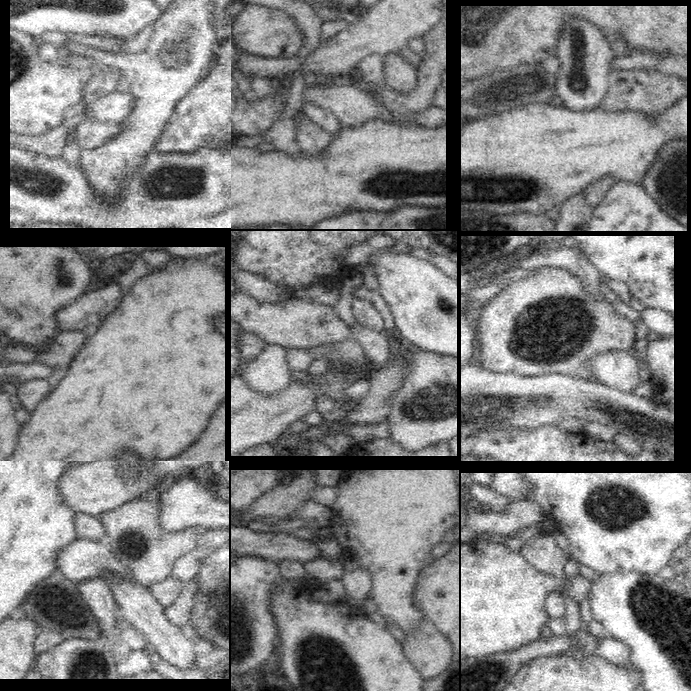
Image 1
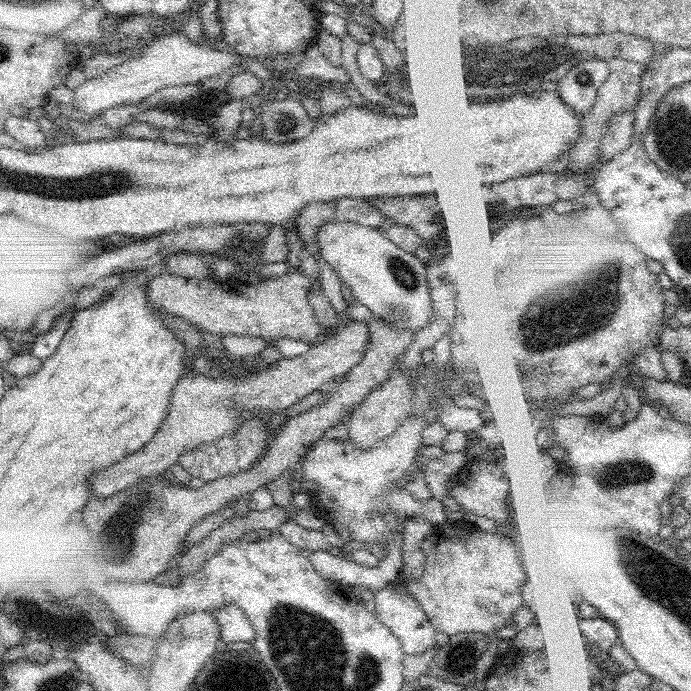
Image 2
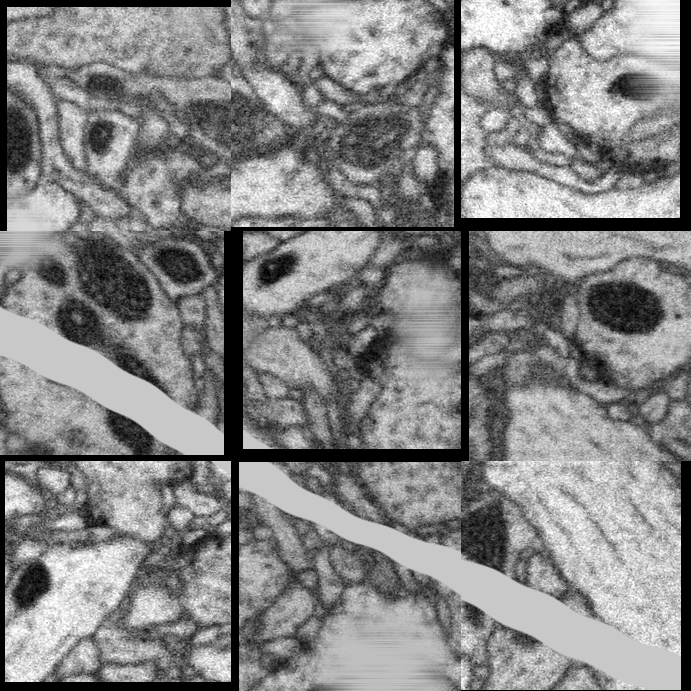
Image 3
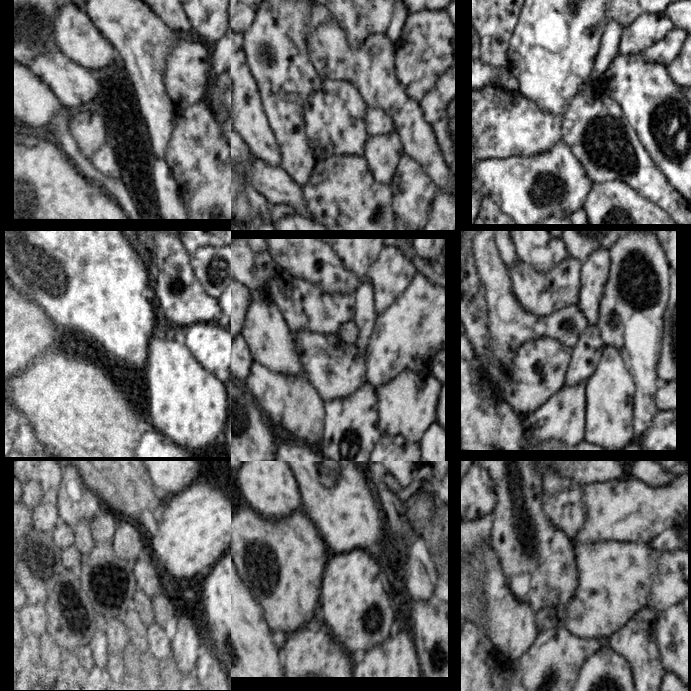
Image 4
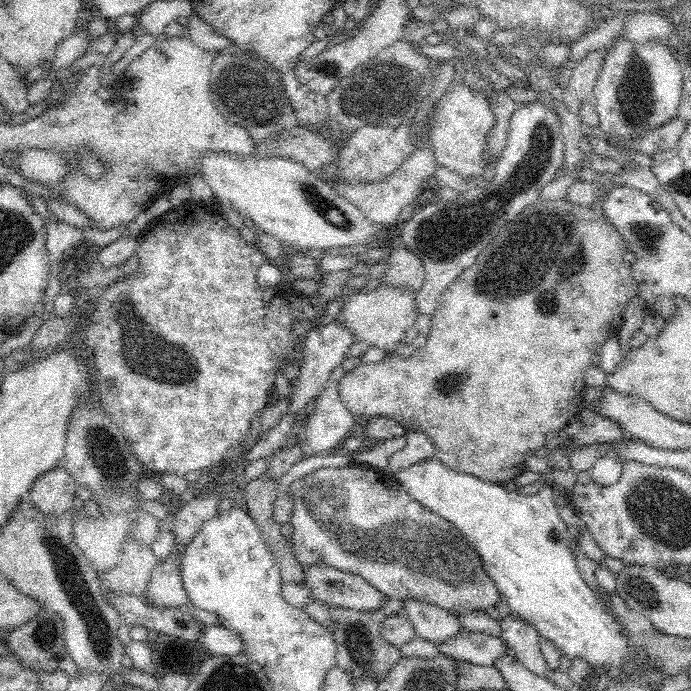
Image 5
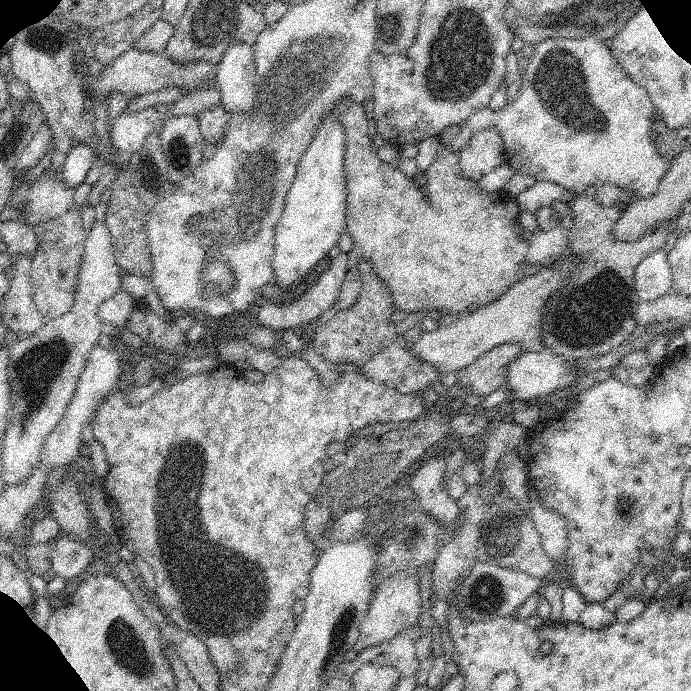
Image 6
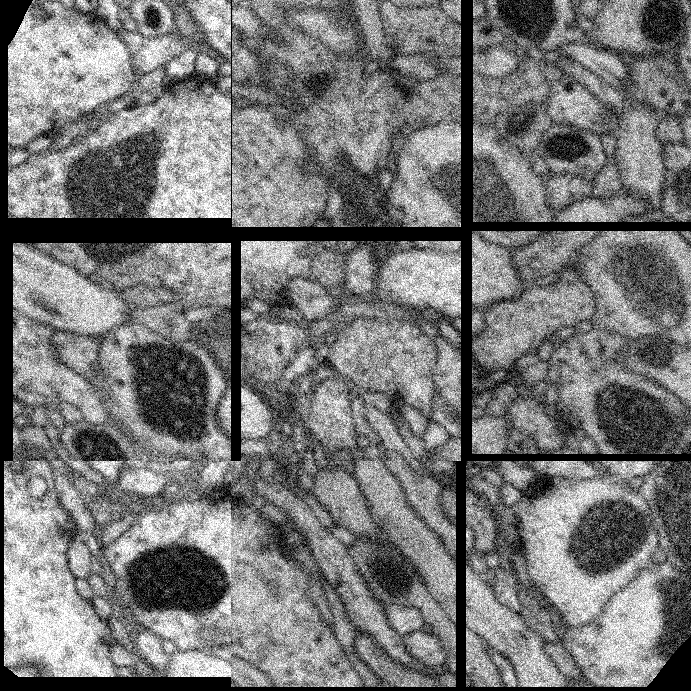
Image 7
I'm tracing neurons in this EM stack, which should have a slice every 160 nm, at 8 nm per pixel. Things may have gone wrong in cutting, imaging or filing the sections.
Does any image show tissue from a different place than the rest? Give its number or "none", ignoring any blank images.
4

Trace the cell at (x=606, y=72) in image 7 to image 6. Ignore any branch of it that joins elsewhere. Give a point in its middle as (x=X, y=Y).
(x=79, y=161)

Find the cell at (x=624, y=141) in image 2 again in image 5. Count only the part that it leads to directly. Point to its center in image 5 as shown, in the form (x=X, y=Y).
(x=580, y=90)

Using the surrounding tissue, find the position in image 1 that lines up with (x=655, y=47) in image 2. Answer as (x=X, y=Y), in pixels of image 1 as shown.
(x=653, y=71)

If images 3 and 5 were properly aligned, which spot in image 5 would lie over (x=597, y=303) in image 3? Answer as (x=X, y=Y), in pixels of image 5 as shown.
(x=34, y=236)

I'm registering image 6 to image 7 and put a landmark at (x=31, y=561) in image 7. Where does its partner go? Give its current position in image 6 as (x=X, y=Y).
(x=604, y=675)

